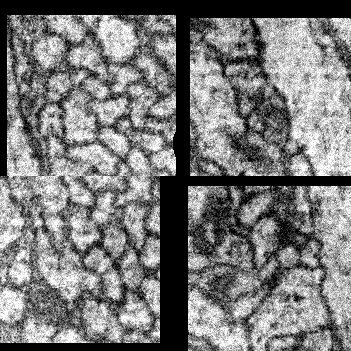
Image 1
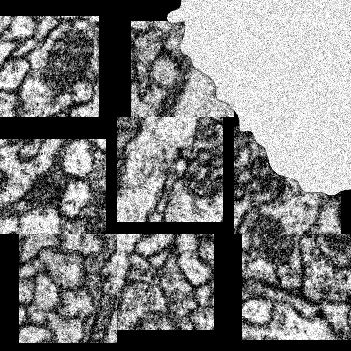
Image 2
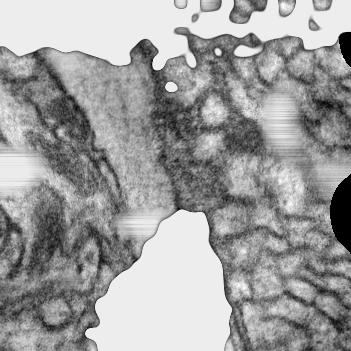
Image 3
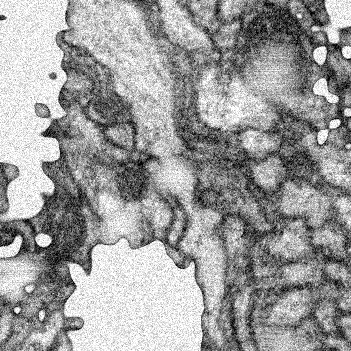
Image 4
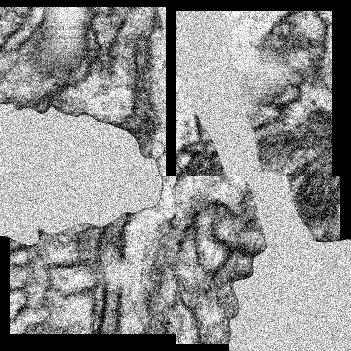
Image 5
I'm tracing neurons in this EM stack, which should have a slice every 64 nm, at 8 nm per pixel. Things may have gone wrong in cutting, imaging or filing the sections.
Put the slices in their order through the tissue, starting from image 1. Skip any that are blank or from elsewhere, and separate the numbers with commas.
1, 3, 2, 5, 4

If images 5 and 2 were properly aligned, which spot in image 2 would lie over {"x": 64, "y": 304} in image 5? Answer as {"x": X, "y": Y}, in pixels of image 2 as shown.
{"x": 57, "y": 330}

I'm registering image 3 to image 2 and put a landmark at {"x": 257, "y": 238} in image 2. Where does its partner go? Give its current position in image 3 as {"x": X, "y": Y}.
{"x": 61, "y": 233}

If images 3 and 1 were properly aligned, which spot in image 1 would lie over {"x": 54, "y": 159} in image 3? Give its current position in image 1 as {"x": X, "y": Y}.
{"x": 239, "y": 148}

